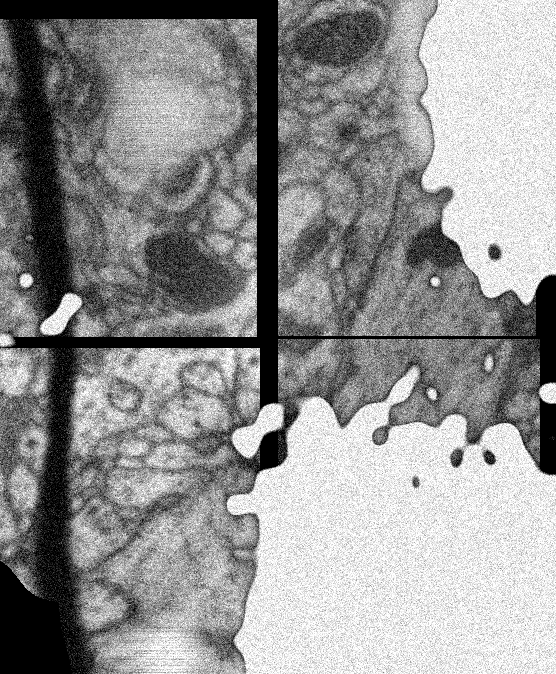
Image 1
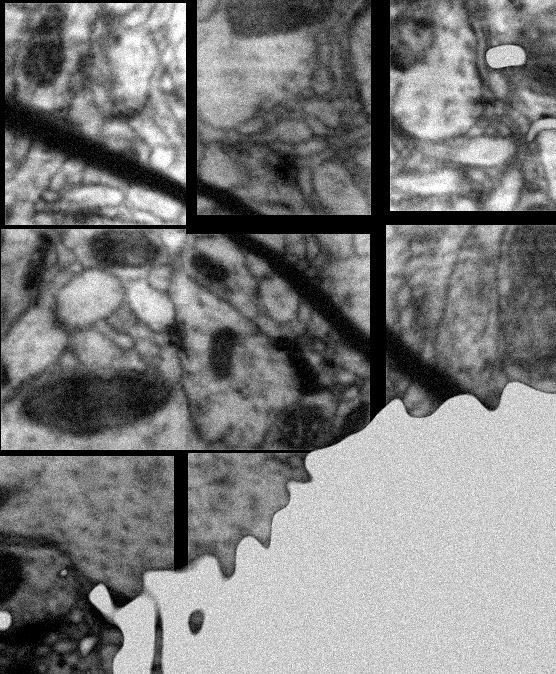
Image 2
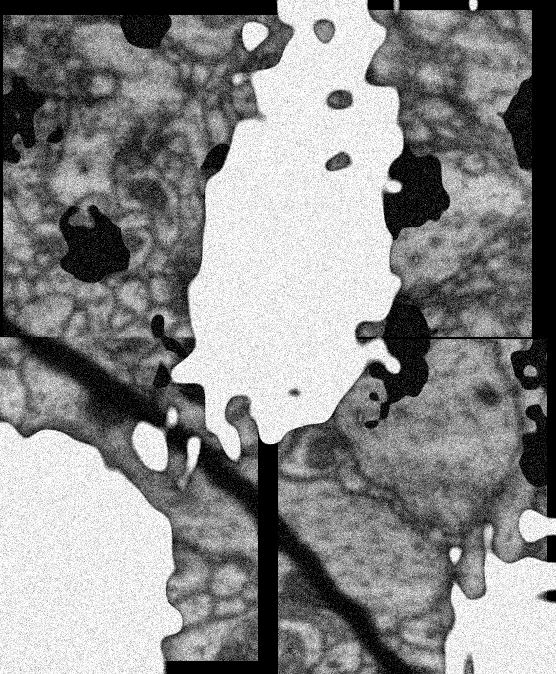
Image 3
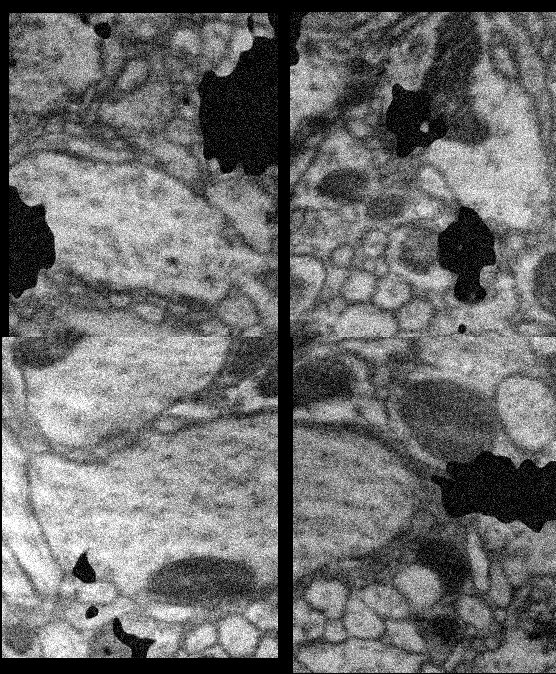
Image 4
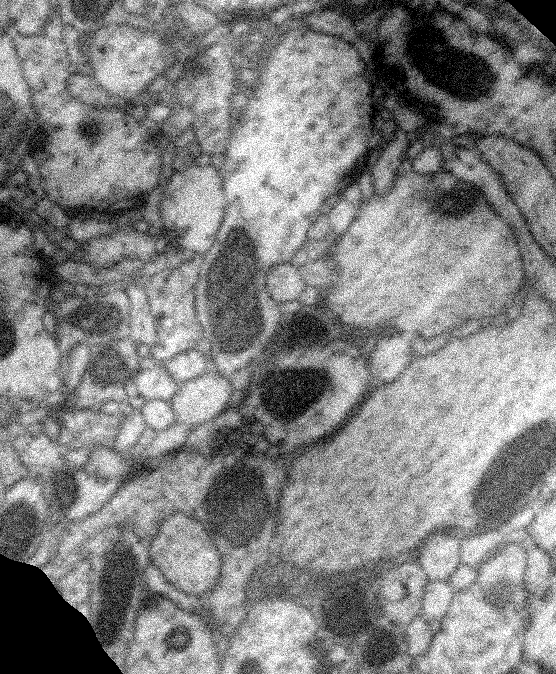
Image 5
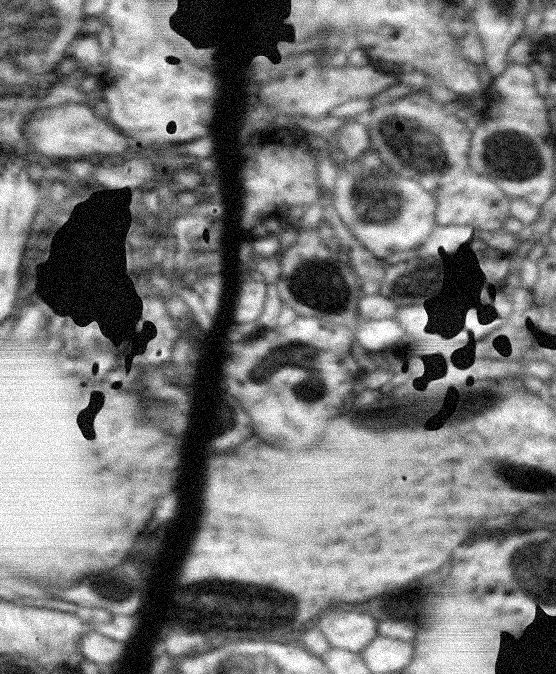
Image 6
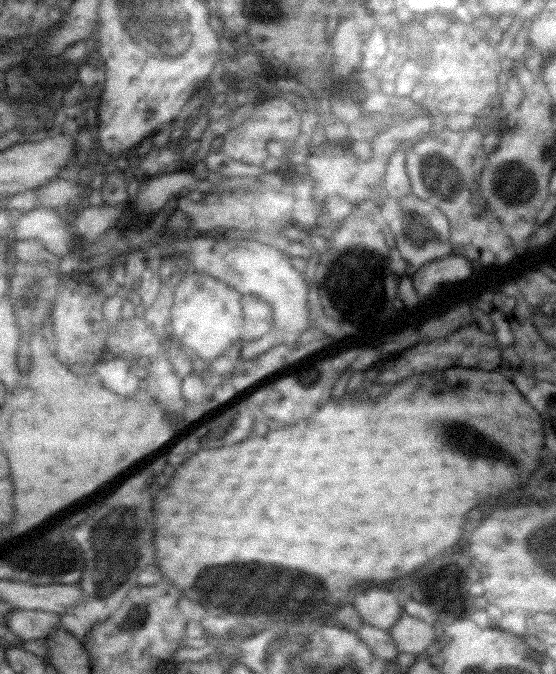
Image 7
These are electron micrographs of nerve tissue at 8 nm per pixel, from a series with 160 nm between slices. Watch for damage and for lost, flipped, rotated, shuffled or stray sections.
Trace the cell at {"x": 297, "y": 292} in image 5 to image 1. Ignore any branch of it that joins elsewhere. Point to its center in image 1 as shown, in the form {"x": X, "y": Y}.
{"x": 207, "y": 377}

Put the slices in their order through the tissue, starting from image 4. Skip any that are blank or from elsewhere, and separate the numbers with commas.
4, 5, 3, 1, 7, 6, 2

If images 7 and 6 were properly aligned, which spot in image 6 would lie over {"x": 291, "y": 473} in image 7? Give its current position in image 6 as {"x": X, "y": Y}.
{"x": 272, "y": 485}

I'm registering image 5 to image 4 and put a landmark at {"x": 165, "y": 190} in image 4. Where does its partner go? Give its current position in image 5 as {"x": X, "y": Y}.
{"x": 237, "y": 136}

